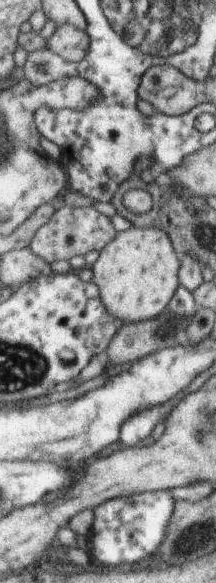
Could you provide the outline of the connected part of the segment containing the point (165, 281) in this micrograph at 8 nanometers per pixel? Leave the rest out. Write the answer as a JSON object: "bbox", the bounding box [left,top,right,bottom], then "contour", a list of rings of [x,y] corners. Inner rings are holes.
{"bbox":[90,226,181,323],"contour":[[[132,226],[117,232],[90,268],[93,271],[92,279],[100,288],[103,302],[110,313],[124,323],[141,322],[158,318],[168,310],[176,289],[181,286],[181,260],[164,229]]]}

